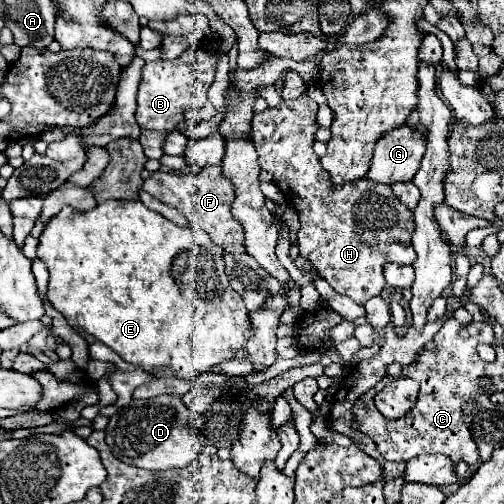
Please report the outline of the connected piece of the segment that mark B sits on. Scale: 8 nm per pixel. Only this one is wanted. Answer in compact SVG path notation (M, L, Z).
M199 46L189 48L187 52L183 52L183 56L175 60L147 62L141 70L141 84L135 110L135 120L139 128L171 132L173 128L177 128L179 122L185 120L183 116L187 110L203 106L207 100L207 88L213 84L215 78L215 66L219 56L219 52L213 52L207 46Z

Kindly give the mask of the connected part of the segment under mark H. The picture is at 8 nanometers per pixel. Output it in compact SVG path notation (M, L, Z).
M303 94L297 100L285 100L279 110L267 108L263 112L257 112L251 124L251 138L259 152L261 168L273 174L273 182L281 188L287 204L291 204L299 214L299 252L307 260L311 260L319 276L325 278L337 294L345 294L357 304L365 304L369 298L379 296L385 286L381 268L387 260L402 265L411 265L416 260L411 242L415 222L411 210L397 202L393 190L383 184L369 184L369 180L363 178L351 184L343 184L339 188L331 188L331 178L327 176L317 154L313 152L313 136L317 132L317 108L319 106L307 94Z

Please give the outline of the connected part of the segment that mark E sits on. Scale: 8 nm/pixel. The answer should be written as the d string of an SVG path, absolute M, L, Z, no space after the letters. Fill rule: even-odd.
M107 200L103 204L97 204L91 212L75 212L73 208L63 208L59 214L51 218L51 222L45 226L41 238L39 238L39 248L37 248L37 258L47 266L49 270L49 286L47 286L47 298L51 306L61 312L67 320L67 324L73 330L83 330L97 338L99 342L107 344L111 350L115 350L125 362L139 366L143 372L151 376L163 376L163 370L169 368L173 370L175 378L189 380L193 382L201 374L211 374L215 368L221 364L229 362L235 358L235 352L245 346L247 338L245 332L249 330L249 312L245 308L243 298L239 292L235 292L229 284L229 278L225 274L225 260L223 260L223 250L211 242L211 238L199 230L199 228L189 228L183 230L163 218L159 212L149 210L143 202L133 200L133 202L121 202L121 200Z

